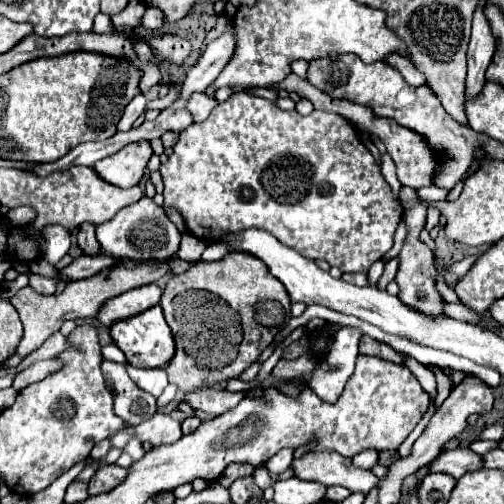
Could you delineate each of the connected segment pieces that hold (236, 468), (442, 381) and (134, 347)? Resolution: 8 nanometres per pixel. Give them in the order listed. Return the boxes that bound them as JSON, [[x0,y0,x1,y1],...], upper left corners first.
[[219,463,255,488],[429,366,451,408],[111,306,175,368]]

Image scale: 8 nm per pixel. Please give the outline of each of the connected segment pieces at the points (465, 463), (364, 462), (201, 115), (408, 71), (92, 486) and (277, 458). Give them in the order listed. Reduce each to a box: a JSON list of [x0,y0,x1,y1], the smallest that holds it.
[[429,448,483,480],[352,450,377,470],[187,92,217,122],[387,54,427,86],[89,464,127,496],[267,450,293,472]]

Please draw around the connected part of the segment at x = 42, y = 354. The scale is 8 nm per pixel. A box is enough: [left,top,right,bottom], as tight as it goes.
[3,332,67,374]

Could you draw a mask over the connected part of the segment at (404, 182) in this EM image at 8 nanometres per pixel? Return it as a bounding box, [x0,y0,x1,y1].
[273,74,439,188]

